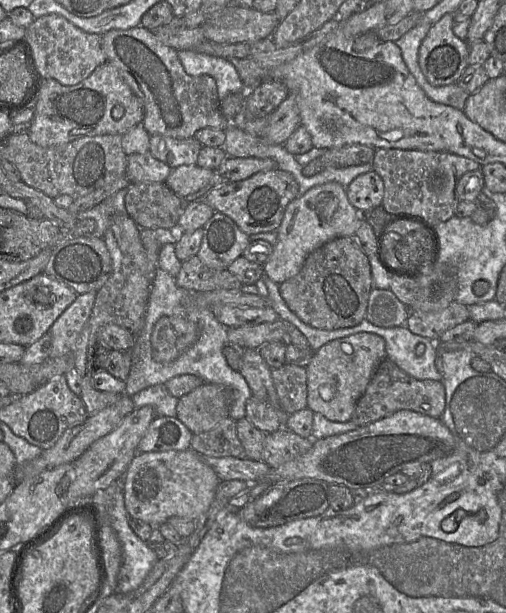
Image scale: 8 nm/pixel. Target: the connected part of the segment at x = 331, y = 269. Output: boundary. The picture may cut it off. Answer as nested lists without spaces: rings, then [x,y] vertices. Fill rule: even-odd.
[[[354,235],[335,238],[315,249],[297,275],[279,284],[288,308],[305,324],[323,330],[349,328],[364,320],[372,288],[369,257]]]

